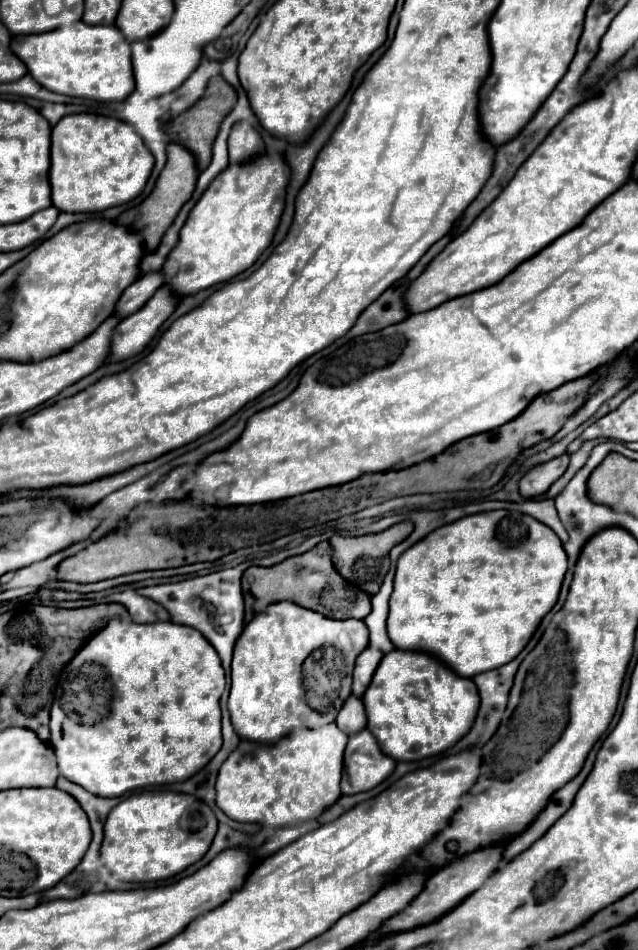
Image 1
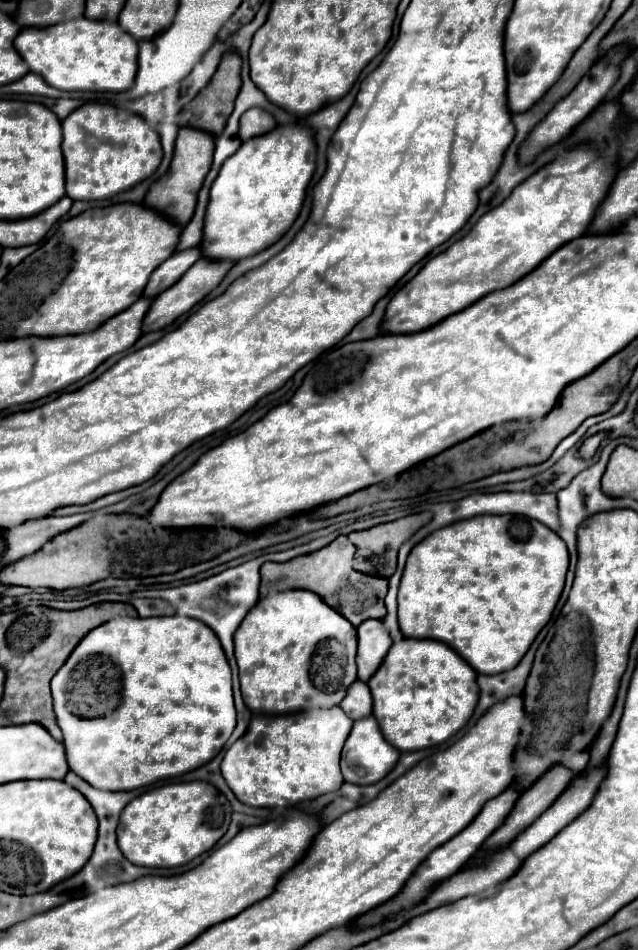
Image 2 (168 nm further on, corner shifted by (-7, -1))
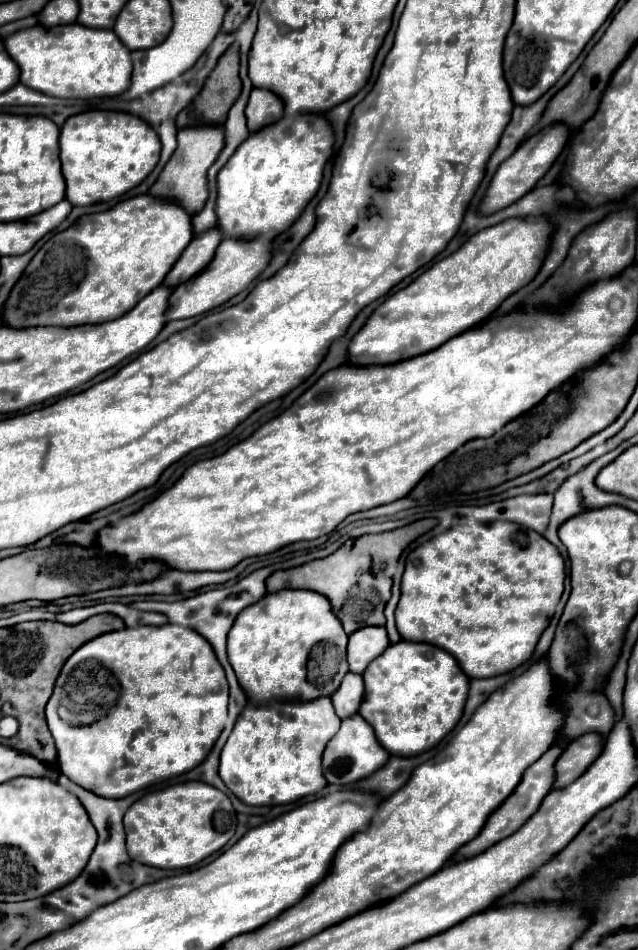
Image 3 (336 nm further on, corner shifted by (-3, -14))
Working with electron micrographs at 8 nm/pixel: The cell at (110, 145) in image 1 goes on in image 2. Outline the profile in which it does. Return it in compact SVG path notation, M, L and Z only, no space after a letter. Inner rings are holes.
M86 103L74 109L64 121L66 195L70 199L106 199L148 179L162 161L158 133L136 113L114 105ZM90 139L90 145L86 145Z

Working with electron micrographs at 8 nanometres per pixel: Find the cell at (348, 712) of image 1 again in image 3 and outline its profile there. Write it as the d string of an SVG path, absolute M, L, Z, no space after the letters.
M348 672L340 684L340 688L332 694L332 704L336 708L338 718L348 718L358 714L360 700L364 698L364 682L362 676Z

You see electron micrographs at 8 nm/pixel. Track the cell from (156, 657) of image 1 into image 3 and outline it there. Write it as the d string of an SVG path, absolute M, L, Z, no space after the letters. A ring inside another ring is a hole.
M164 624L108 632L78 648L56 680L46 718L56 740L60 772L96 796L124 798L200 766L224 730L226 708L228 682L212 646L192 628ZM88 656L104 660L120 676L124 696L108 720L92 728L68 728L56 716L56 700L68 680L68 668L76 668Z

